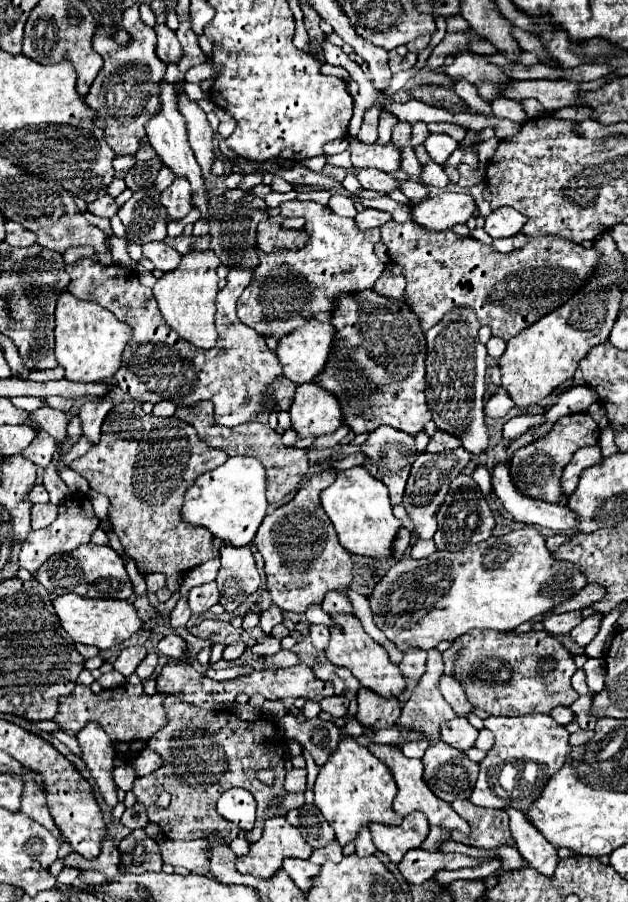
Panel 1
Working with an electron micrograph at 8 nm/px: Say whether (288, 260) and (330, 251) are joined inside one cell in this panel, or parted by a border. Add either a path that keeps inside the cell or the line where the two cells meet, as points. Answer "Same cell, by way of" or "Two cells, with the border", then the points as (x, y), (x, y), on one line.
Same cell, by way of (309, 252)

